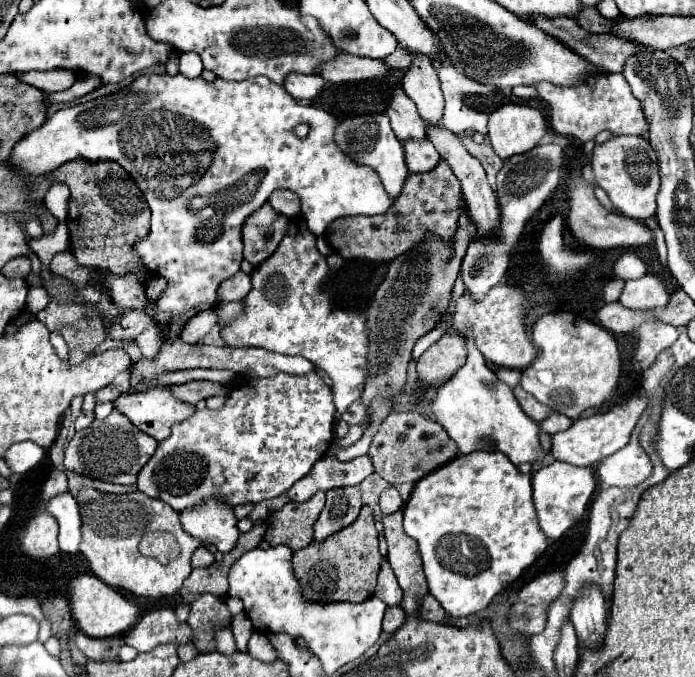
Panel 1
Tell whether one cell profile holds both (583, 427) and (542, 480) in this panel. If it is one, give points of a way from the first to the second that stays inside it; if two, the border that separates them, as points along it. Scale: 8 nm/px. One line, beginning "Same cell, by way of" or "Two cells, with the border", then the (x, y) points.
Two cells, with the border (552, 459), (568, 462), (568, 464), (573, 464), (574, 466), (596, 468)

